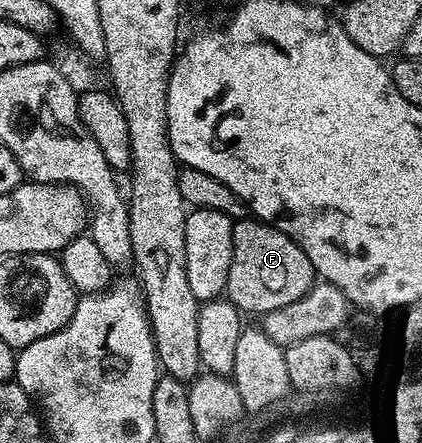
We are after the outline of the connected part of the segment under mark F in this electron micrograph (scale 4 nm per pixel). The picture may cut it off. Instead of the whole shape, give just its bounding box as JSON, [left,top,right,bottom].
[225,216,316,316]

